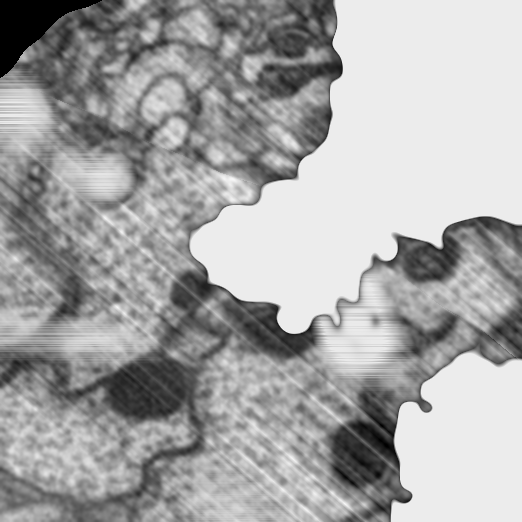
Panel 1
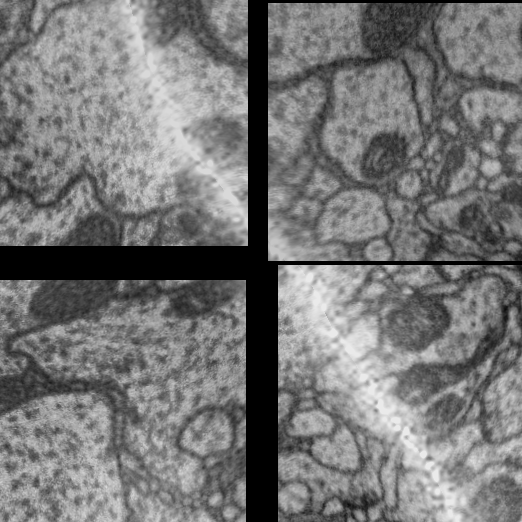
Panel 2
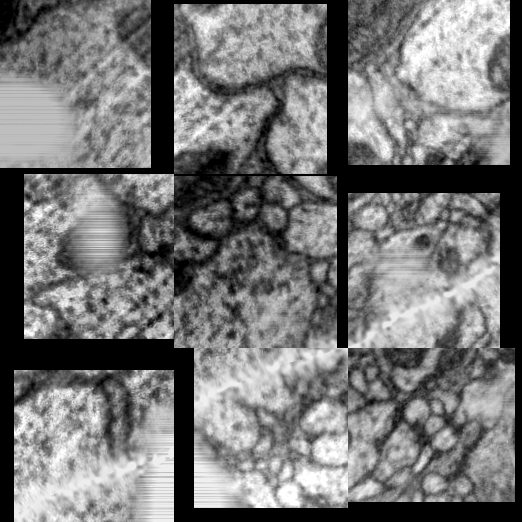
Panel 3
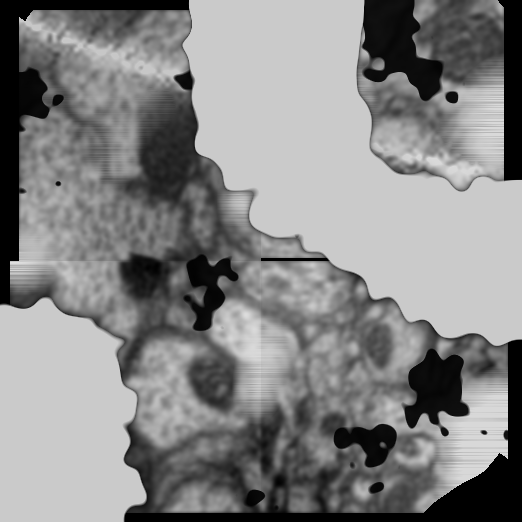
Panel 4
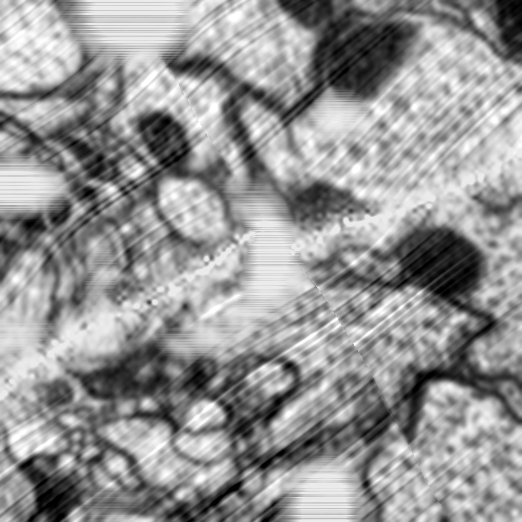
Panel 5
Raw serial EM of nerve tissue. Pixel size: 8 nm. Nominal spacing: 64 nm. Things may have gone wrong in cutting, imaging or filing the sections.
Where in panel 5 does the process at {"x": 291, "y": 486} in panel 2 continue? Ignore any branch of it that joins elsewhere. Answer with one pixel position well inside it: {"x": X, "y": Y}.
{"x": 251, "y": 478}

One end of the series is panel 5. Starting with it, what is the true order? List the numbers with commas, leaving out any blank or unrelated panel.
5, 4, 3, 1, 2

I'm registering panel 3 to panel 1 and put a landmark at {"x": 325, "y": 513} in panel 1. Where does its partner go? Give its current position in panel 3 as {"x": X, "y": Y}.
{"x": 88, "y": 16}

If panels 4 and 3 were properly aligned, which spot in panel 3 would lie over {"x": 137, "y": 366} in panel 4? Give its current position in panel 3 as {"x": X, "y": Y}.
{"x": 279, "y": 125}

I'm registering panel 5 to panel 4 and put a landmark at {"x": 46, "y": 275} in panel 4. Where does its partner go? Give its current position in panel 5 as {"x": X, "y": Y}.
{"x": 356, "y": 91}

